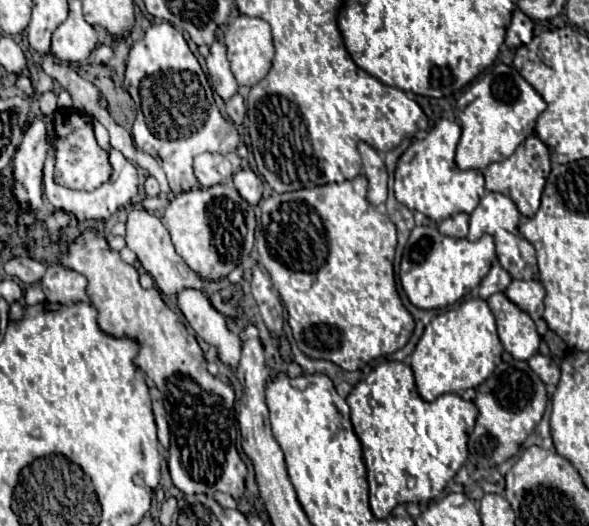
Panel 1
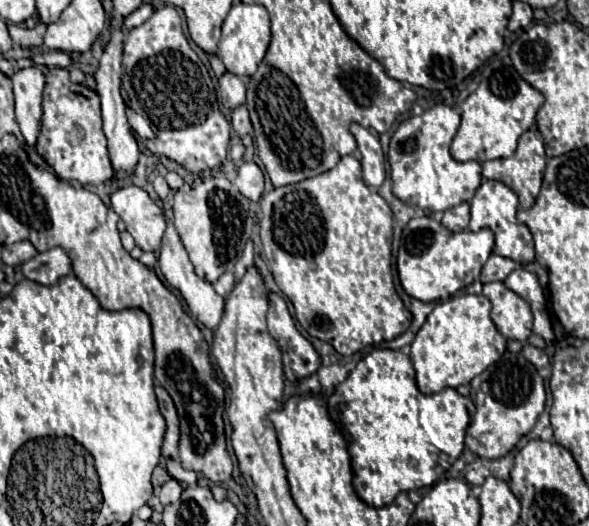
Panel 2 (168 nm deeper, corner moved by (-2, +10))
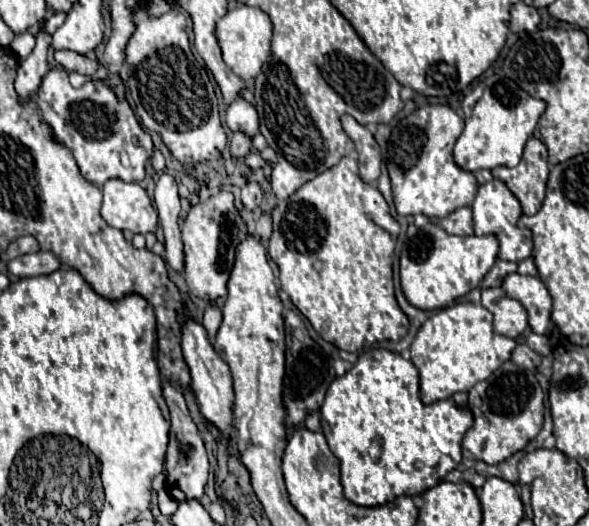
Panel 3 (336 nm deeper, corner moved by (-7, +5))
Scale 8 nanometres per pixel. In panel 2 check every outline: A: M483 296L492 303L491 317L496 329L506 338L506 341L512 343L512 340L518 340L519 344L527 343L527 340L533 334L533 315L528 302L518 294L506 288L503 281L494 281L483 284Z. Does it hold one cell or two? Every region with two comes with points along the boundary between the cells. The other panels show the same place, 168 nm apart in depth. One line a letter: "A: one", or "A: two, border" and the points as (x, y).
A: one

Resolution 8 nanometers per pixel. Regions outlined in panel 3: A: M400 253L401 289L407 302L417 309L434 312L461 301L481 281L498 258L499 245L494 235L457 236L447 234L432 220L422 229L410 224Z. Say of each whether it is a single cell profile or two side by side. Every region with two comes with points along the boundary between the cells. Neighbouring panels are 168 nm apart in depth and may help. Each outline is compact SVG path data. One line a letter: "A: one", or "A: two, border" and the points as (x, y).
A: one

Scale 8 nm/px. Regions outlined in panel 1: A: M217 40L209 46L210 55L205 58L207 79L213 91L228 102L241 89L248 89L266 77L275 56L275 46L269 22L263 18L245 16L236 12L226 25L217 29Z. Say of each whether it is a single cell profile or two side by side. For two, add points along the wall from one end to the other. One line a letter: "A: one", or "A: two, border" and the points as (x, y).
A: two, border (226, 25), (219, 38), (225, 47), (231, 73), (241, 88)

